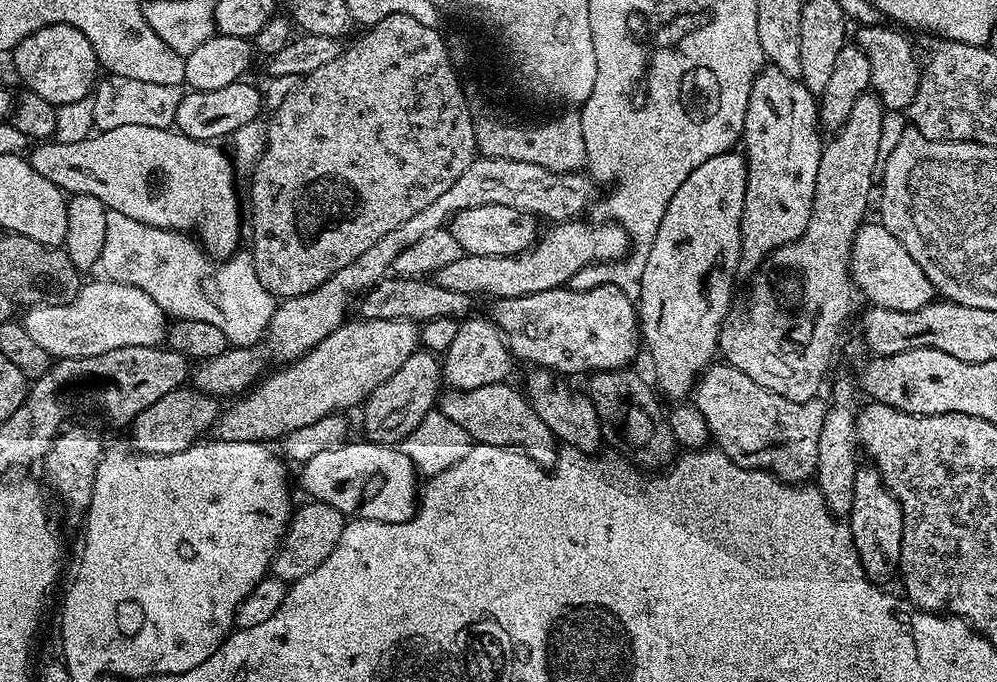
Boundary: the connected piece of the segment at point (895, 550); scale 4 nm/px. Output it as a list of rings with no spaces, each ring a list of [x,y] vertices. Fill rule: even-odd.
[[[875,466],[857,467],[854,474],[854,506],[846,518],[848,534],[858,550],[862,570],[869,580],[884,586],[900,567],[902,534],[904,533],[904,515],[898,498],[884,485],[880,472]]]

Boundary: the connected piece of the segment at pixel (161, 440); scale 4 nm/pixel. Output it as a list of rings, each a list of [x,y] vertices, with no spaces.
[[[185,386],[176,388],[170,394],[158,398],[154,406],[146,406],[142,414],[133,418],[130,431],[130,444],[137,452],[146,454],[178,454],[201,439],[203,432],[211,433],[219,421],[222,404],[217,397],[207,396],[205,392]]]

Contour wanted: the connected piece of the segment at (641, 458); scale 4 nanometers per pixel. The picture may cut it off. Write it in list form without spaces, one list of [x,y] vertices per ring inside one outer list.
[[[631,367],[615,368],[609,372],[594,372],[587,377],[586,395],[596,407],[603,443],[609,444],[612,447],[609,449],[623,454],[641,469],[667,469],[678,455],[675,436],[668,425],[665,409],[660,409],[661,397],[649,381],[648,385],[632,371]]]

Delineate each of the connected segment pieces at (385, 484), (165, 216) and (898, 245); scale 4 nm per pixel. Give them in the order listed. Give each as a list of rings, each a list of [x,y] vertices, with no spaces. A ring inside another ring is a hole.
[[[361,442],[339,444],[334,450],[322,450],[314,458],[303,461],[300,472],[300,484],[309,492],[312,500],[321,500],[324,504],[334,506],[334,510],[345,514],[358,513],[359,519],[374,524],[405,524],[415,514],[418,507],[418,473],[410,457],[387,444]]]
[[[130,125],[115,126],[114,129],[97,131],[82,142],[70,142],[69,144],[40,142],[31,149],[31,152],[33,152],[32,154],[31,152],[29,153],[28,159],[38,173],[52,181],[65,194],[72,196],[93,196],[94,198],[98,198],[98,202],[105,204],[111,211],[118,214],[126,214],[126,218],[134,218],[134,222],[146,222],[146,226],[165,228],[171,232],[187,232],[195,237],[201,245],[208,246],[208,243],[212,240],[212,235],[216,232],[216,219],[220,219],[222,223],[228,224],[228,228],[232,232],[236,232],[240,228],[240,200],[236,197],[236,179],[238,179],[238,173],[235,167],[229,164],[229,153],[225,149],[223,152],[220,147],[221,145],[219,143],[211,140],[195,140],[186,134],[173,130],[171,127],[156,129],[154,126]]]
[[[865,222],[856,232],[852,243],[852,262],[850,265],[852,283],[862,295],[868,299],[869,305],[885,308],[886,310],[918,310],[922,306],[931,304],[934,299],[934,289],[930,278],[906,254],[906,246],[890,234],[879,222]]]

